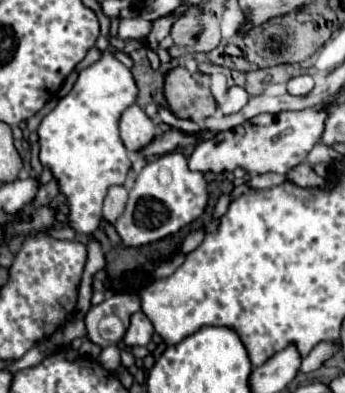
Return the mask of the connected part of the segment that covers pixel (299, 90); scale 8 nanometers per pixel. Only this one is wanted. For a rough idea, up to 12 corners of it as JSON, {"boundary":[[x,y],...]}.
{"boundary":[[311,75],[287,83],[291,95],[307,95],[315,83]]}

